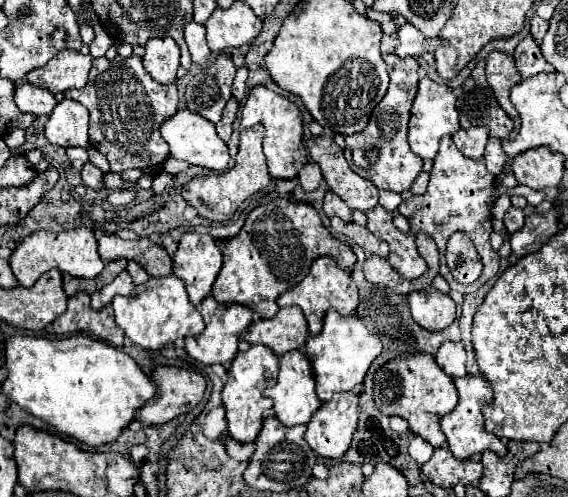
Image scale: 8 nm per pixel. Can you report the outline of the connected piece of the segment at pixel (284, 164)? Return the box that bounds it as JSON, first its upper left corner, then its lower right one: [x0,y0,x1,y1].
[241,86,307,178]

